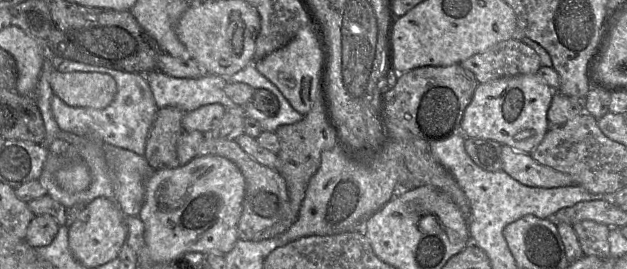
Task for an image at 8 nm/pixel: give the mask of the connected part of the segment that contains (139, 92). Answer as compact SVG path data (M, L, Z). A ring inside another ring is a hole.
M62 58L53 63L53 68L63 73L74 71L105 73L112 76L117 84L114 100L104 109L69 106L54 94L51 100L51 109L60 130L127 149L139 155L144 154L146 141L159 108L143 74L124 72Z

